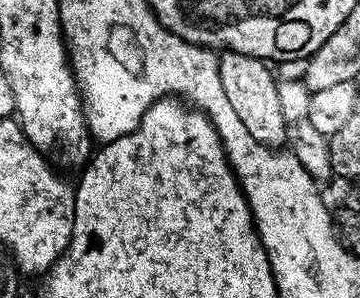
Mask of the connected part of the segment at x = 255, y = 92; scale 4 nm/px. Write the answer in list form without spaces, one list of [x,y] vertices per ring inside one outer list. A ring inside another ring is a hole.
[[[224,51],[219,56],[221,86],[225,86],[225,94],[233,105],[237,118],[245,122],[245,130],[249,130],[249,134],[253,134],[257,142],[261,142],[266,148],[279,150],[287,143],[286,122],[281,112],[277,77],[267,68],[270,67],[264,61],[245,54]]]

